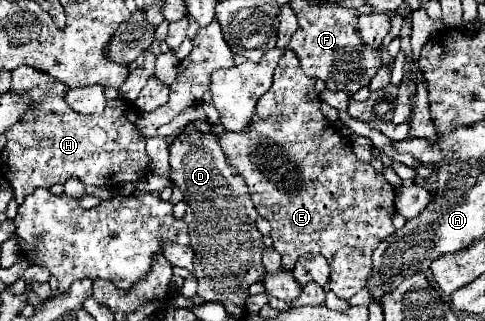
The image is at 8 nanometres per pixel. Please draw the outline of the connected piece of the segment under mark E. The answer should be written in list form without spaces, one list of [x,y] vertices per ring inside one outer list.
[[[286,49],[282,55],[274,71],[272,87],[258,99],[254,125],[240,133],[222,133],[220,145],[230,165],[244,177],[258,215],[272,225],[270,237],[274,249],[282,255],[282,267],[292,271],[304,249],[308,249],[308,253],[322,253],[330,265],[330,291],[340,299],[350,299],[360,291],[370,277],[374,249],[384,237],[396,231],[392,225],[392,217],[396,215],[396,193],[380,171],[354,155],[350,137],[342,135],[338,127],[322,115],[320,97],[314,91],[314,79],[304,75],[296,53]]]

